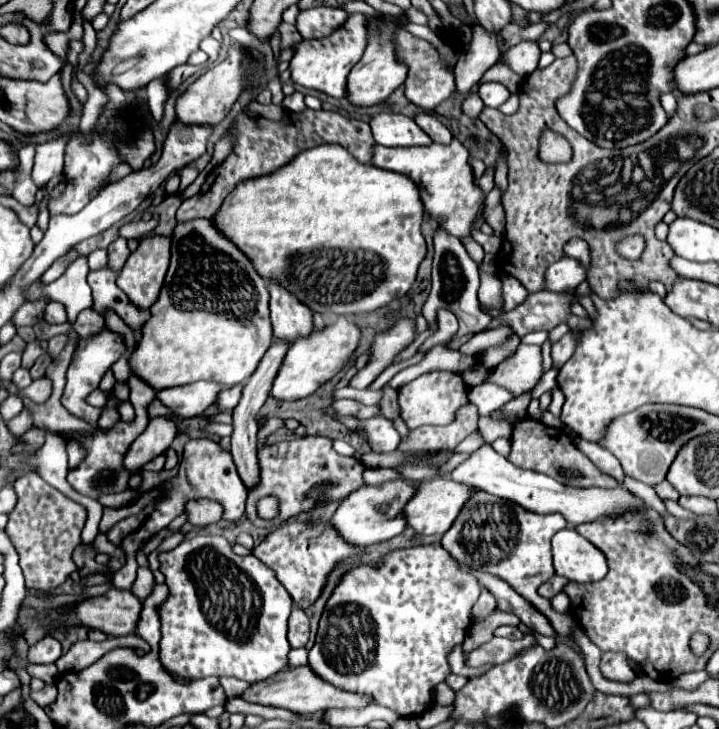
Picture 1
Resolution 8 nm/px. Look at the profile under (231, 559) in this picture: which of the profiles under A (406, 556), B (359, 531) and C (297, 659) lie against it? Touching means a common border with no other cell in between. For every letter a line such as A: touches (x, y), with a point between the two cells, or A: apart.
A: apart
B: apart
C: touches (288, 659)

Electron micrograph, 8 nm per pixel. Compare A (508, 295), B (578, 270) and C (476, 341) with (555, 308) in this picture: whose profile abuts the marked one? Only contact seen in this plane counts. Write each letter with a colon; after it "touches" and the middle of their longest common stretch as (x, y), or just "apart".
A: touches (517, 305)
B: touches (552, 291)
C: touches (501, 326)

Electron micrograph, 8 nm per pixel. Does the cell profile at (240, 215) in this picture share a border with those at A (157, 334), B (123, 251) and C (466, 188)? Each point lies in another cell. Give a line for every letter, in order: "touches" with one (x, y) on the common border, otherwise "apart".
A: touches (239, 249)
B: apart
C: touches (393, 171)

